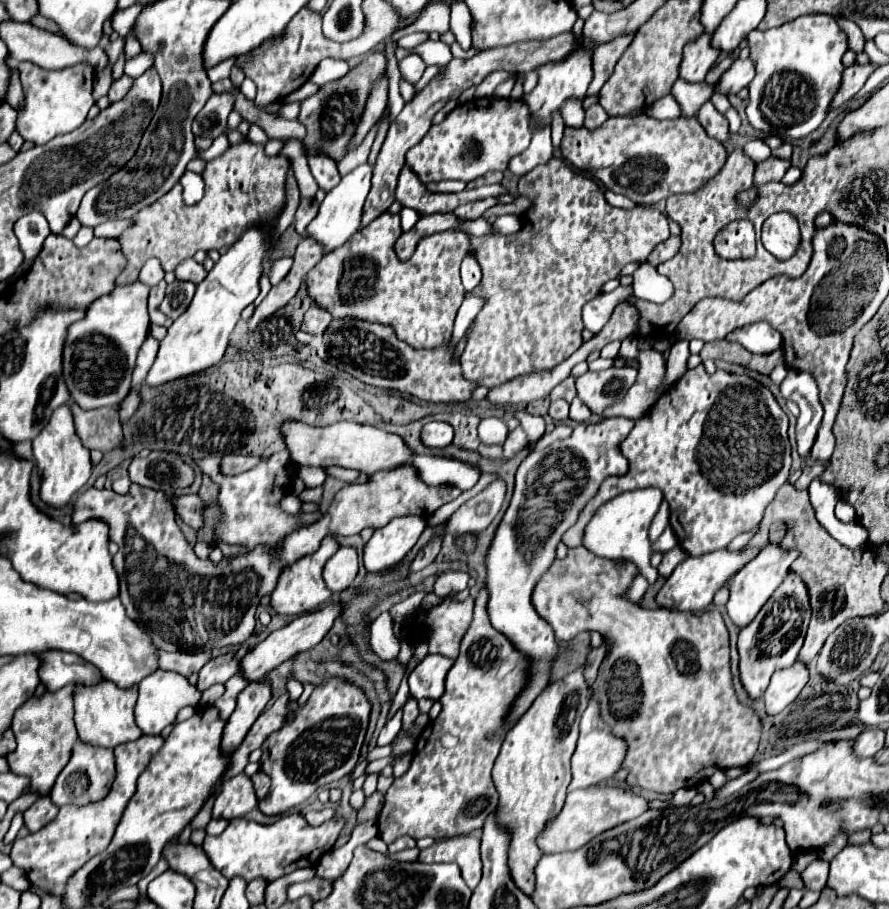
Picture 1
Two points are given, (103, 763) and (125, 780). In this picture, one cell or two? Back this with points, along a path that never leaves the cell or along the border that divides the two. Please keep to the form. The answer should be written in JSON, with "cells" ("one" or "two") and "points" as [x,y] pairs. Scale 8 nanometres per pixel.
{"cells":"two","points":[[59,808],[66,805],[83,807],[84,805],[97,804],[98,801],[105,800],[117,775],[113,750]]}

